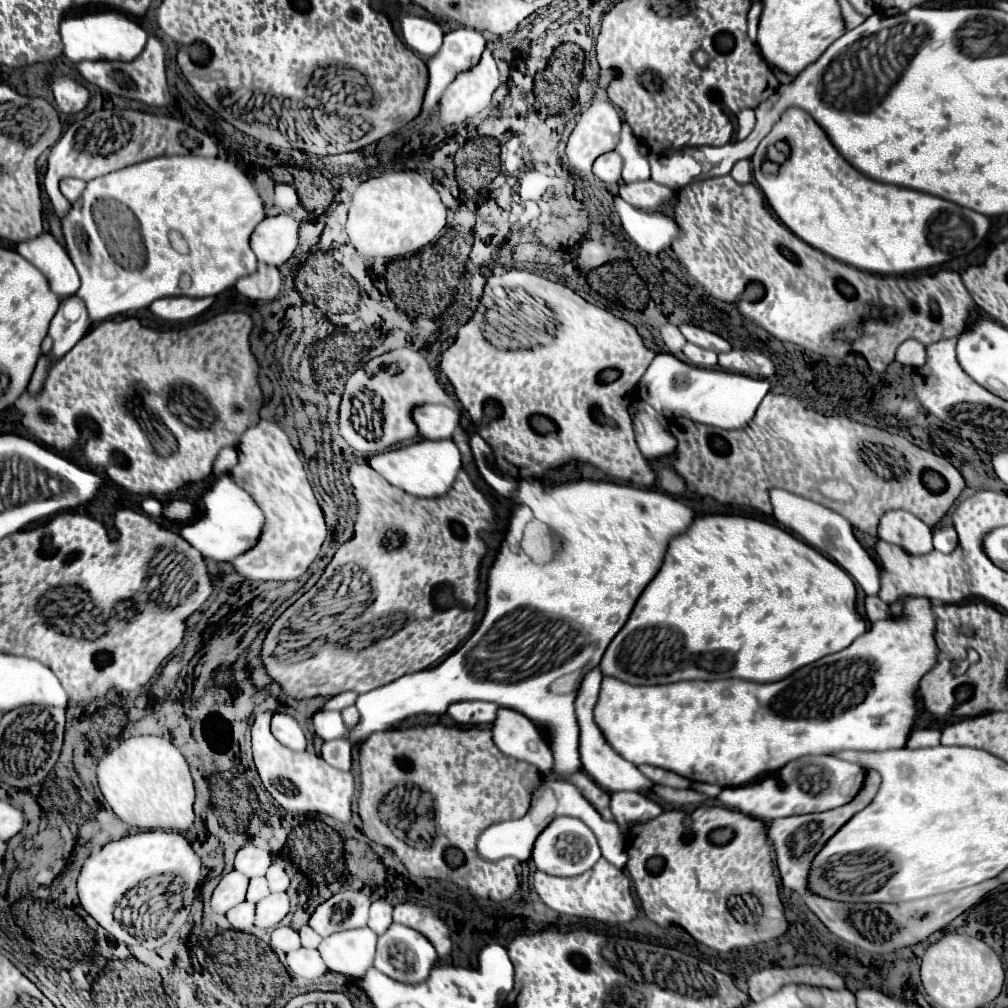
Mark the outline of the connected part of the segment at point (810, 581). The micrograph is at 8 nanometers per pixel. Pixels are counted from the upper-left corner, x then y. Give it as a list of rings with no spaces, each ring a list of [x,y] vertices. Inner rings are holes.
[[[710,514],[710,516],[696,518],[686,534],[680,534],[670,540],[660,572],[646,586],[628,622],[606,648],[600,660],[600,670],[602,670],[602,676],[612,676],[632,686],[656,686],[656,684],[672,684],[672,682],[682,682],[682,680],[718,680],[718,678],[736,678],[736,676],[742,680],[752,680],[752,682],[778,682],[778,680],[788,678],[798,668],[820,660],[822,656],[848,648],[858,636],[862,636],[868,630],[872,622],[886,618],[886,616],[890,616],[890,608],[886,602],[882,602],[878,596],[860,600],[852,578],[838,564],[834,564],[832,560],[828,560],[818,550],[798,540],[790,532],[782,530],[780,526],[774,526],[774,524],[756,520],[756,518],[748,518],[748,516]]]

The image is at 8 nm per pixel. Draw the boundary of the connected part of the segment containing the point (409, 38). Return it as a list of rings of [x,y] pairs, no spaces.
[[[402,16],[400,26],[402,26],[402,38],[406,46],[412,48],[414,52],[430,58],[440,50],[444,32],[435,20]]]

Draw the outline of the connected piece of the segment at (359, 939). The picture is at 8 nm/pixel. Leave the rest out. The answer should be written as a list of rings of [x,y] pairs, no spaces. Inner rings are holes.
[[[356,928],[324,938],[318,950],[332,972],[362,976],[366,970],[374,968],[376,942],[378,934],[374,934],[374,930]]]

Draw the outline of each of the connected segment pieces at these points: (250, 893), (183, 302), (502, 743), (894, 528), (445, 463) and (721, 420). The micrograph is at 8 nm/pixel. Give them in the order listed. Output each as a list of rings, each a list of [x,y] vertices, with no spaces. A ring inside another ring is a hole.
[[[251,878],[246,893],[246,900],[254,900],[258,902],[261,899],[261,890],[266,889],[268,886],[267,880],[262,878]]]
[[[212,296],[208,298],[162,298],[150,304],[150,310],[160,316],[162,320],[182,322],[202,314],[214,302]]]
[[[498,708],[496,720],[492,724],[492,734],[496,746],[516,760],[530,762],[538,766],[541,771],[549,771],[553,766],[552,753],[540,734],[538,728],[518,710]],[[514,720],[518,726],[514,728]]]
[[[890,510],[878,526],[878,538],[902,546],[908,554],[926,554],[932,550],[930,528],[906,510]]]
[[[452,440],[416,442],[398,450],[376,454],[368,460],[368,464],[396,488],[420,498],[436,498],[446,494],[452,488],[458,470],[462,468],[460,450]]]
[[[656,354],[640,380],[640,398],[660,414],[686,416],[694,422],[718,426],[724,430],[744,428],[754,418],[754,412],[768,390],[770,384],[766,380],[756,380],[724,370],[696,368],[680,362],[672,354]]]

